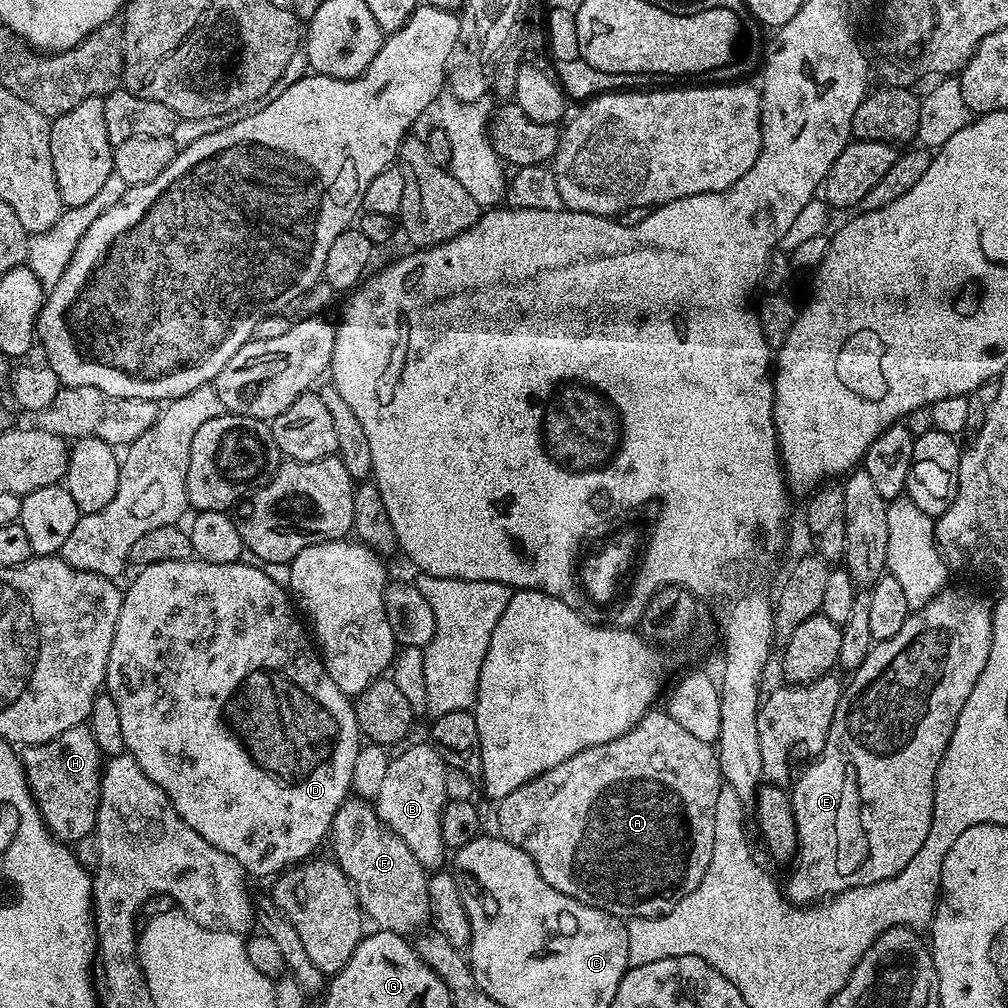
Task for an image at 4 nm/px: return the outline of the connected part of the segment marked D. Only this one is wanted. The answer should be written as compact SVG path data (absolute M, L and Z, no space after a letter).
M193 558L182 562L158 562L154 566L139 569L135 573L137 576L133 578L132 585L123 589L124 601L122 602L122 610L118 614L118 626L114 626L114 642L110 646L110 658L106 666L104 682L106 692L112 695L112 704L116 707L116 716L120 719L120 736L124 739L125 746L128 747L125 748L127 755L132 756L134 762L138 762L138 766L142 766L142 774L146 774L146 778L150 778L150 782L154 782L154 786L161 788L166 794L166 798L170 798L170 802L174 806L174 810L178 810L182 822L186 822L186 826L190 826L190 830L198 830L198 834L202 834L202 838L206 838L206 842L210 842L210 846L222 850L222 854L230 854L230 858L237 860L244 868L245 873L252 875L253 872L256 876L269 876L269 878L272 878L283 872L285 868L291 868L293 864L309 859L315 853L312 851L323 840L325 843L332 827L334 814L340 809L340 805L349 799L352 775L354 774L354 758L358 758L358 750L362 746L362 733L356 721L356 710L353 701L345 696L342 690L338 690L338 686L334 686L334 678L330 678L330 674L324 668L324 661L320 659L320 653L310 639L309 629L306 627L305 621L298 615L289 593L285 591L281 584L274 582L274 578L266 578L263 567L257 566L255 563L252 563L253 565L244 563L211 564L205 560Z

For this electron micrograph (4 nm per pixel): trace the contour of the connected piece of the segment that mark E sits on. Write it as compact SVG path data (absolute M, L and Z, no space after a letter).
M948 586L926 606L909 611L894 638L873 643L862 666L851 673L852 681L843 685L822 754L801 776L799 773L790 788L800 843L788 888L786 884L786 895L793 904L808 906L829 894L894 878L922 850L932 825L936 775L958 714L962 714L962 706L966 706L966 698L990 658L991 641L990 604L972 592Z

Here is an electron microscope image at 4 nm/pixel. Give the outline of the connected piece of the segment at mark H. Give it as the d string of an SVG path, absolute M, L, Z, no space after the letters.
M87 723L58 734L50 742L29 744L19 753L24 763L28 789L36 799L38 810L57 840L75 842L92 836L100 801L100 744Z

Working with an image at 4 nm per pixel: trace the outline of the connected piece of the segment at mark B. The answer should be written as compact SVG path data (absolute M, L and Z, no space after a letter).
M412 744L405 752L395 753L382 781L382 790L377 794L374 807L380 821L391 832L398 834L406 846L418 858L426 870L440 870L445 867L446 849L442 838L440 815L449 801L446 794L446 765L435 747L428 744Z

